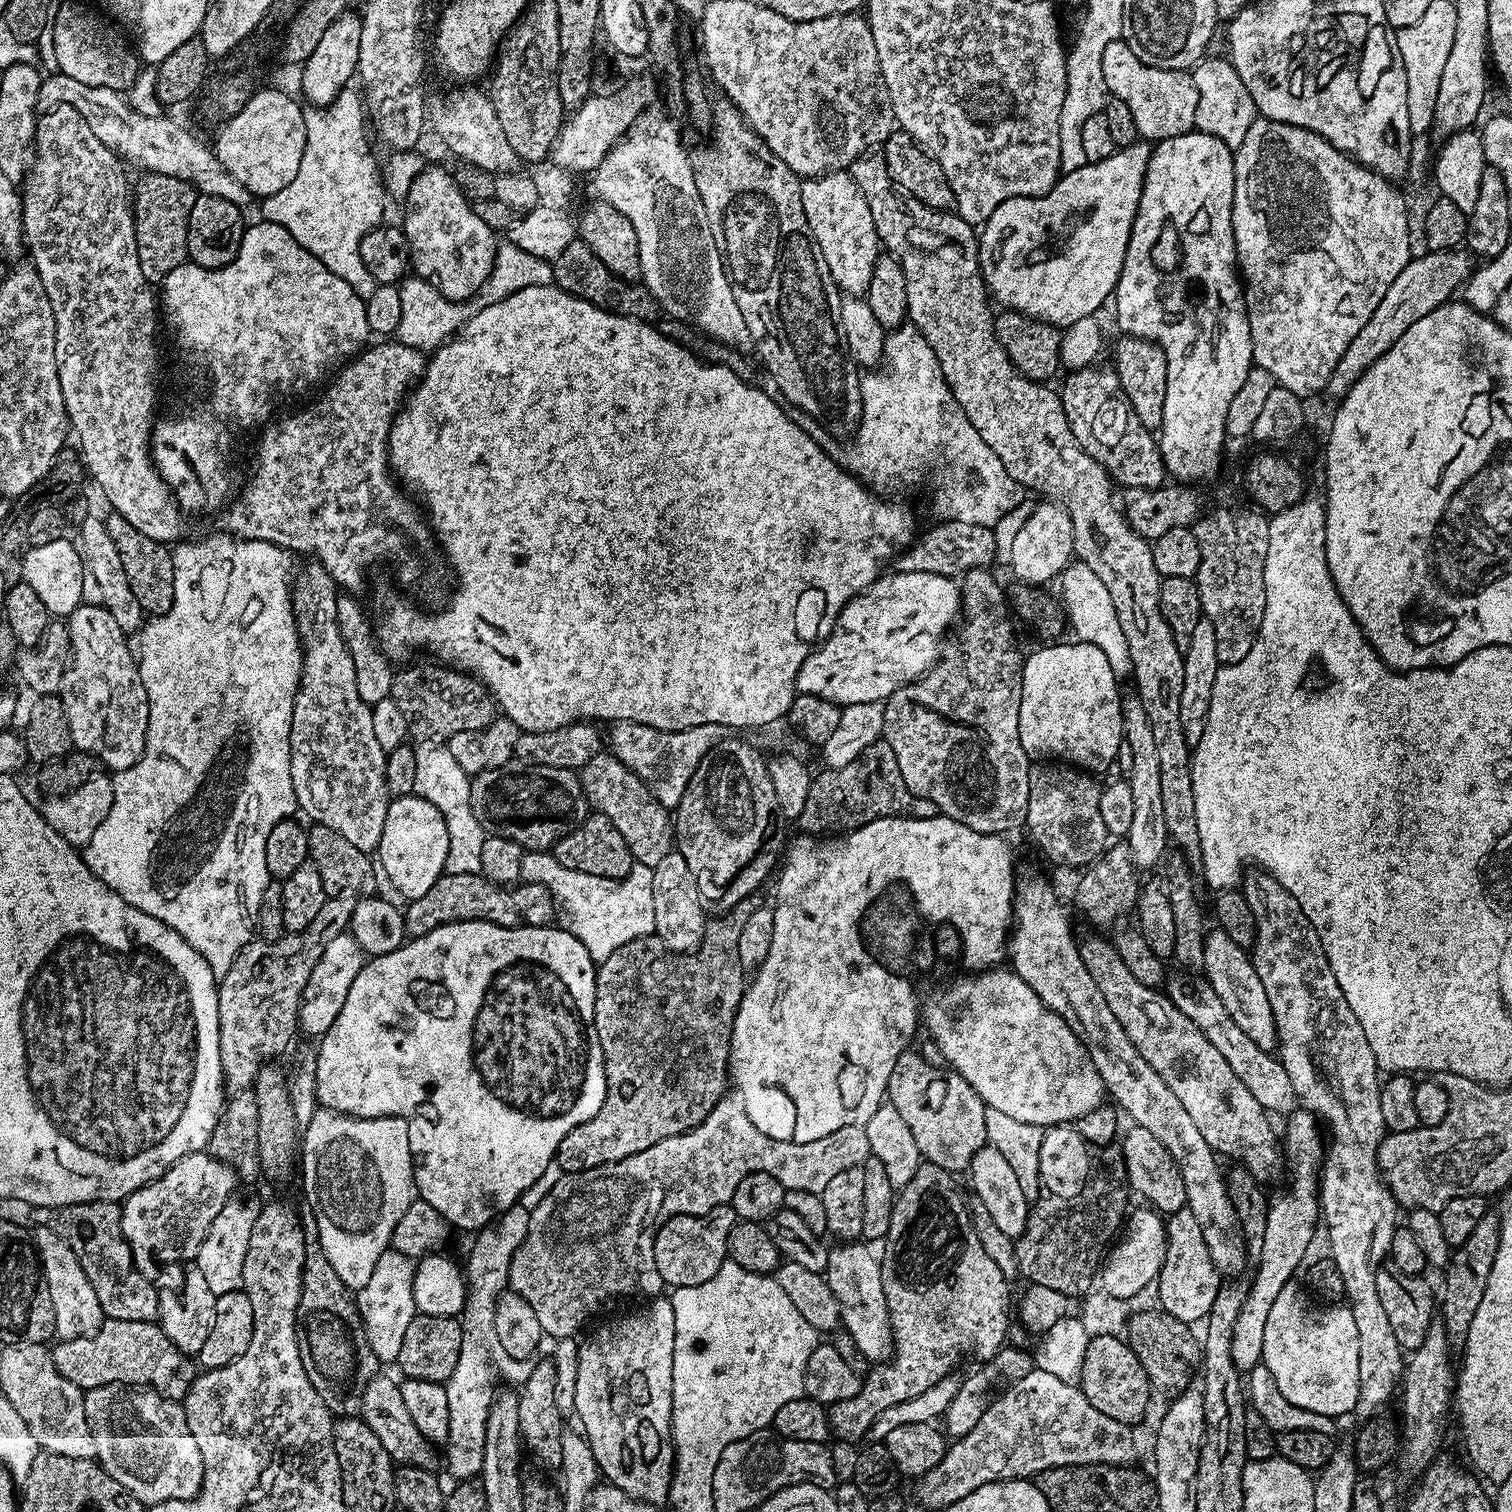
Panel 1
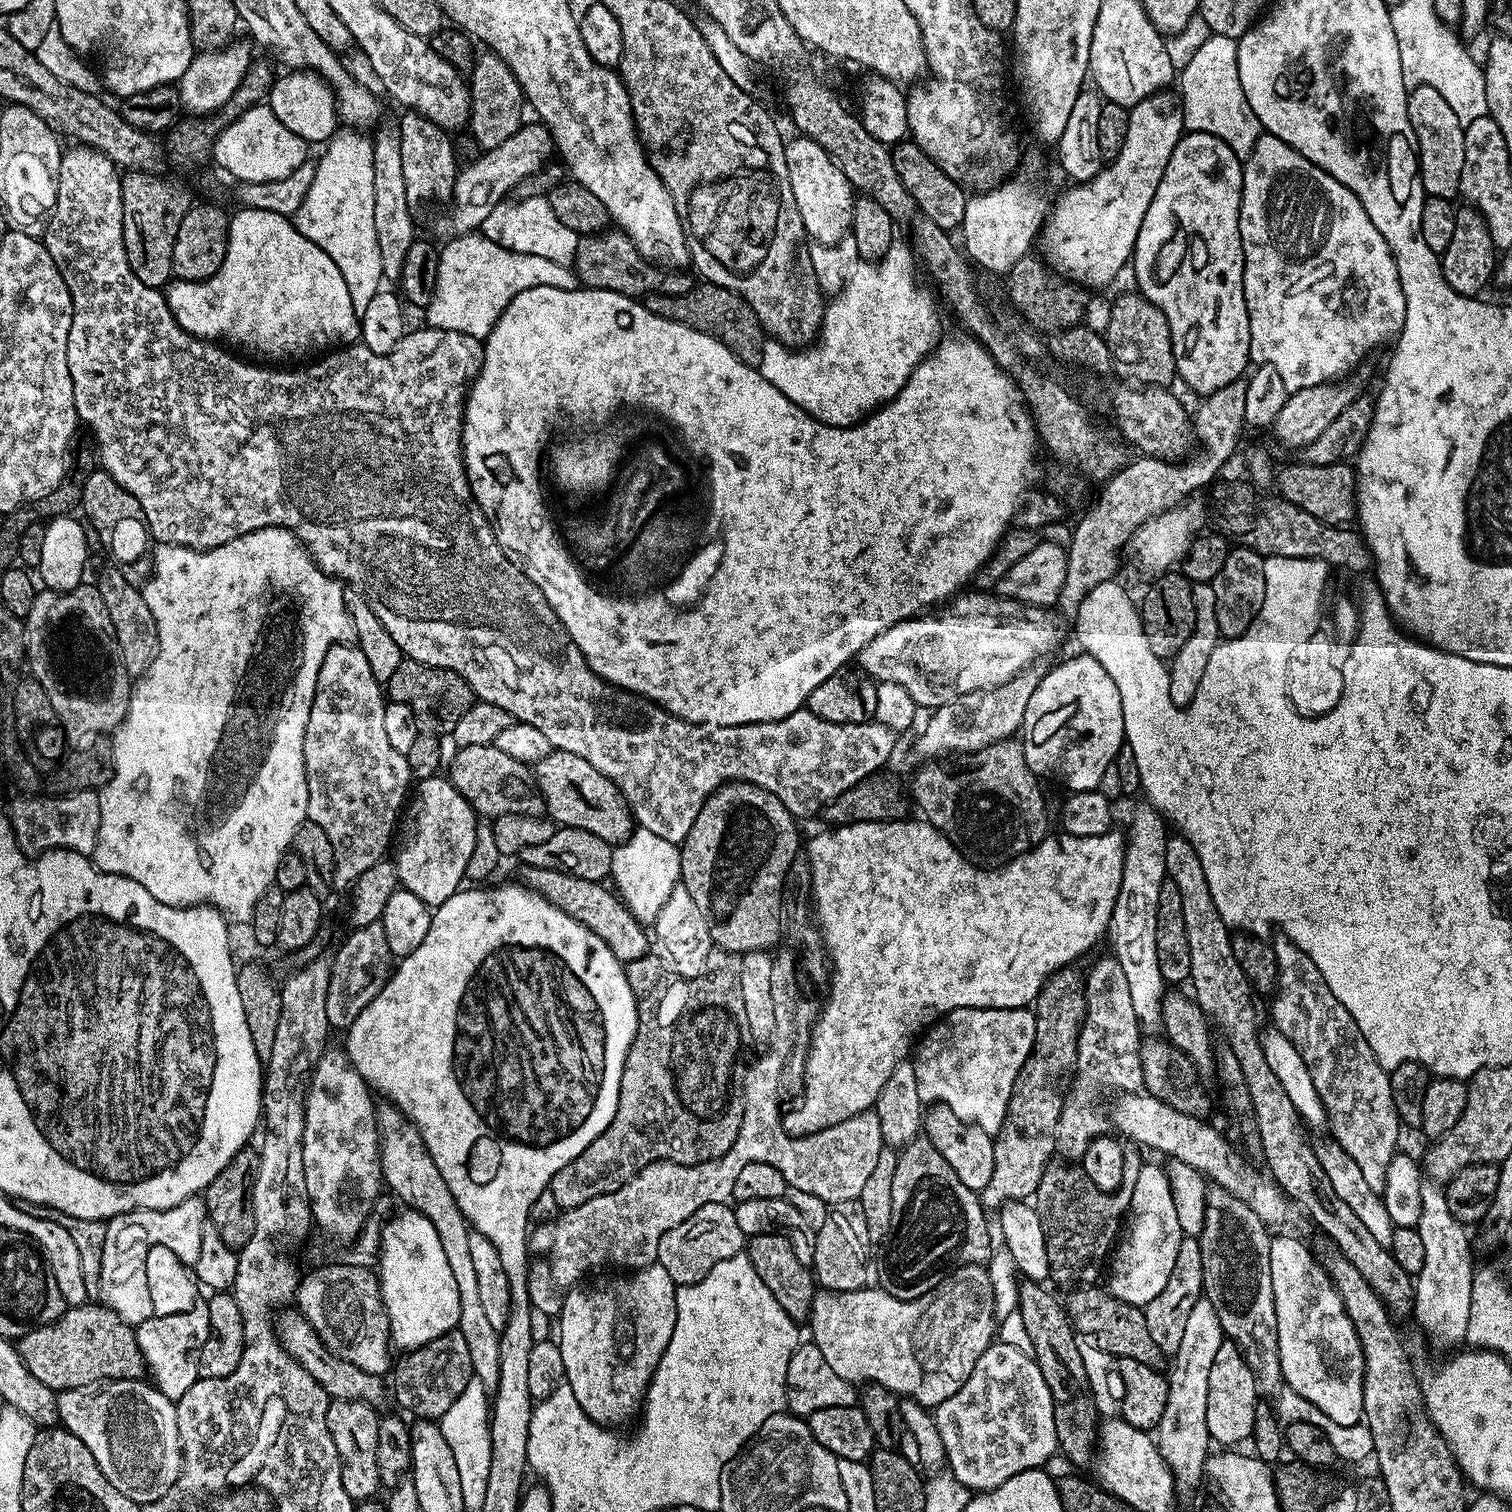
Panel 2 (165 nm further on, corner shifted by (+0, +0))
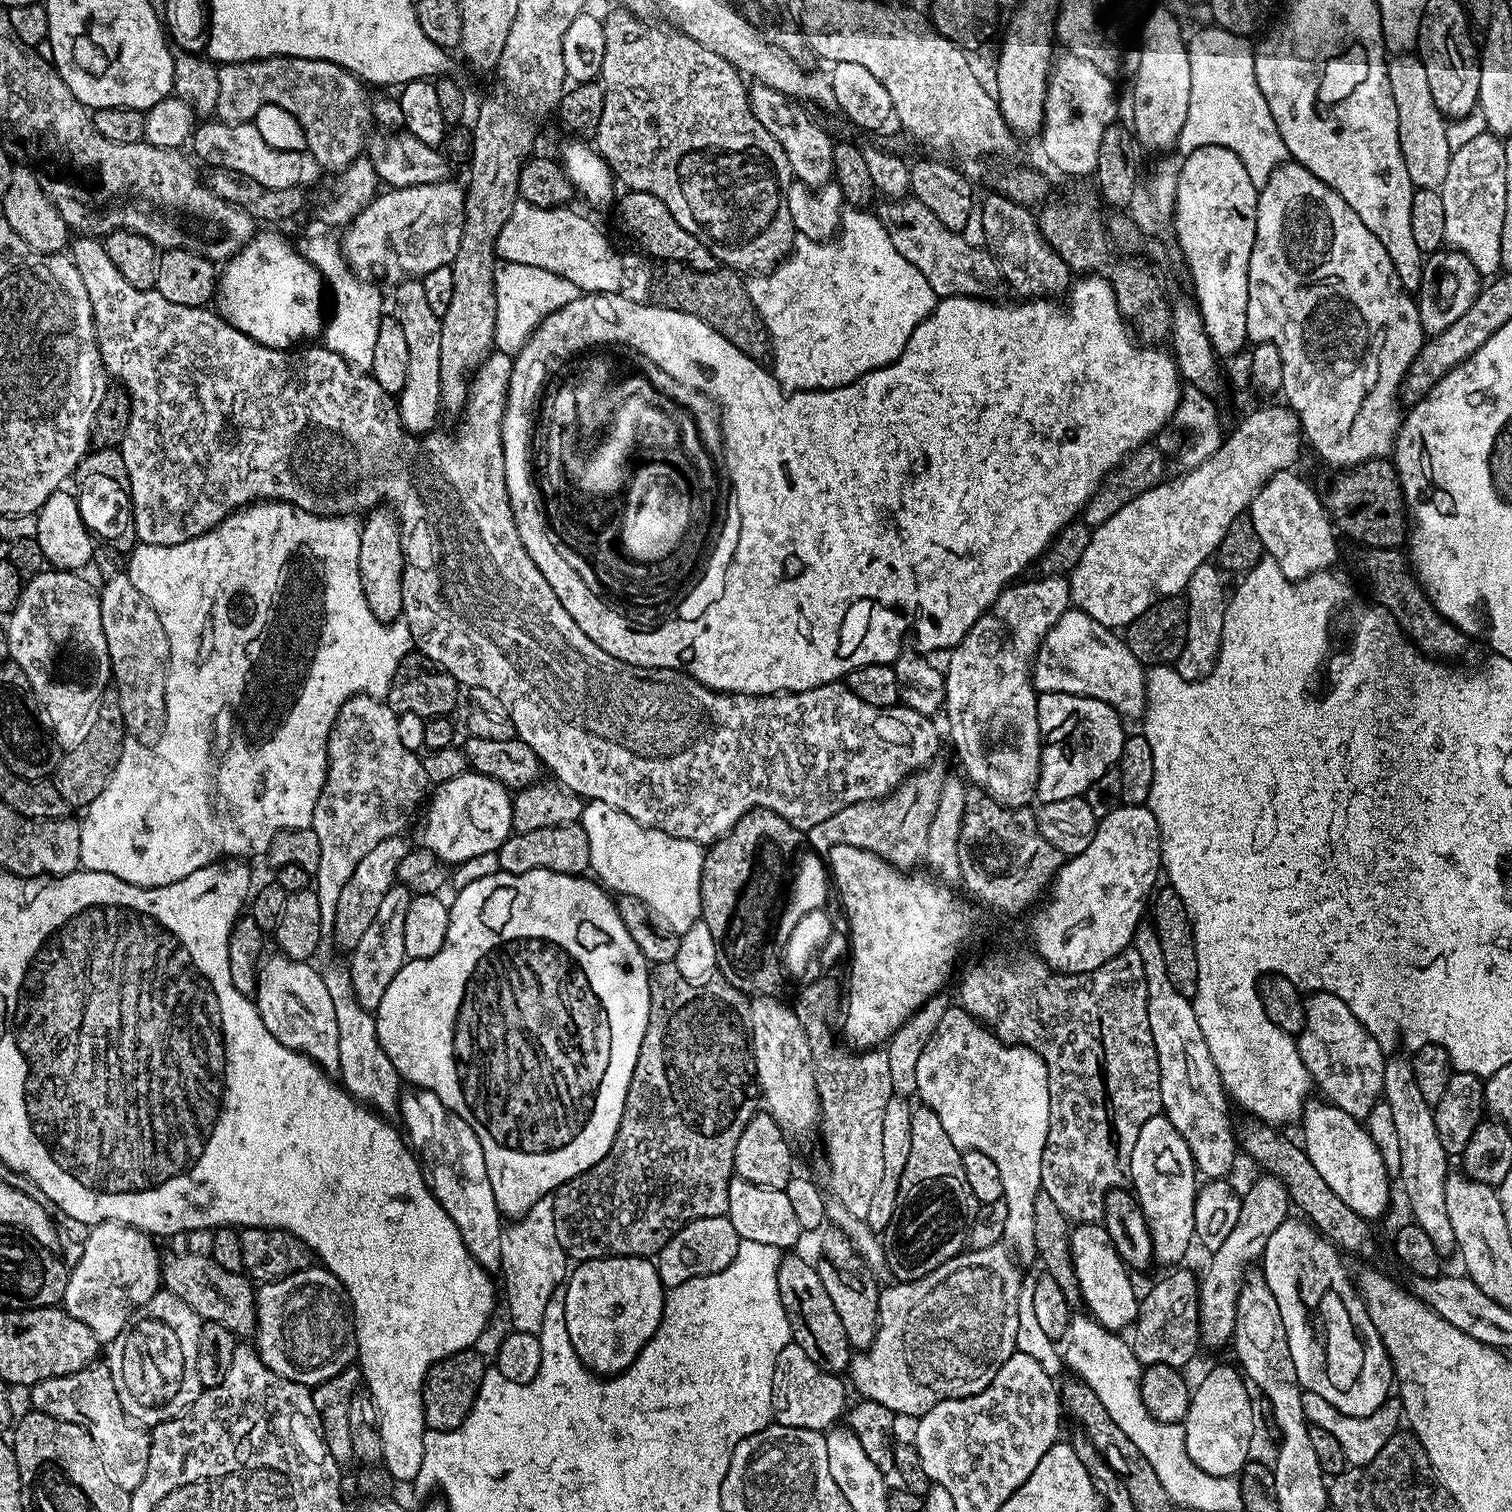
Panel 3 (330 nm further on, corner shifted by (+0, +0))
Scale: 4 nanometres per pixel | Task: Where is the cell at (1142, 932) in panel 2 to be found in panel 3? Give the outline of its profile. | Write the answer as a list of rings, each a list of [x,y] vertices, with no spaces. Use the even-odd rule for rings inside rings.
[[[1144,922],[1137,927],[1131,947],[1136,948],[1142,958],[1142,970],[1146,978],[1150,1034],[1154,1038],[1158,1070],[1161,1071],[1163,1115],[1167,1116],[1174,1130],[1186,1138],[1186,1146],[1190,1146],[1192,1161],[1201,1177],[1208,1180],[1227,1177],[1227,1172],[1236,1160],[1236,1152],[1238,1156],[1238,1136],[1235,1131],[1232,1133],[1224,1084],[1198,1028],[1192,1001],[1170,986],[1166,962],[1162,958],[1162,946],[1151,923]]]

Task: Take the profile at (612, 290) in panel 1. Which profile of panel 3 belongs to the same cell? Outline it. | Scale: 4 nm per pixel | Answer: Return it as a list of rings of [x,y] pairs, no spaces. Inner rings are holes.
[[[631,190],[623,193],[620,205],[616,212],[620,215],[620,224],[636,239],[636,244],[648,256],[653,256],[656,262],[667,262],[679,260],[686,262],[694,270],[713,272],[718,267],[714,254],[710,254],[707,244],[704,241],[694,238],[694,234],[686,234],[678,222],[674,222],[674,214],[666,210],[666,202],[662,198],[654,198],[654,194],[645,192],[633,192]]]

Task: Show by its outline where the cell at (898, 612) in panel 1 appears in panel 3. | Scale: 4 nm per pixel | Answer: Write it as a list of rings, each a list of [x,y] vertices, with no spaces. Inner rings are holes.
[[[1069,607],[1054,622],[1040,643],[1034,661],[1032,683],[1037,693],[1061,692],[1089,696],[1106,702],[1125,721],[1139,721],[1148,704],[1148,681],[1145,665],[1129,650],[1128,645],[1113,629],[1094,622],[1079,608]]]

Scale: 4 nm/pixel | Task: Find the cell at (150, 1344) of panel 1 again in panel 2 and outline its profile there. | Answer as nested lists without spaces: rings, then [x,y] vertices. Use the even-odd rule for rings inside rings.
[[[92,1303],[69,1307],[53,1324],[31,1328],[19,1337],[20,1357],[26,1362],[26,1370],[57,1393],[109,1380],[138,1380],[145,1375],[146,1361],[136,1341],[135,1327],[103,1303]]]

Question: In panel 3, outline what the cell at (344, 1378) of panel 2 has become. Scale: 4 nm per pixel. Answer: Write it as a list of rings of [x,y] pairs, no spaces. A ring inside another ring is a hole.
[[[185,1250],[179,1252],[177,1256],[165,1255],[163,1257],[163,1287],[169,1292],[178,1294],[182,1302],[189,1304],[200,1315],[201,1321],[218,1322],[226,1326],[226,1330],[235,1332],[240,1338],[248,1338],[251,1332],[253,1335],[258,1328],[257,1289],[253,1281],[247,1275],[224,1270],[211,1256],[198,1257]]]

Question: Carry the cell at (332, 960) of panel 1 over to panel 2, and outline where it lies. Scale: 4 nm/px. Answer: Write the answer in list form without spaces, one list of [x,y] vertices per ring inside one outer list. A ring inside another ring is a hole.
[[[378,922],[349,933],[348,941],[337,950],[336,957],[331,957],[332,973],[326,994],[326,1018],[333,1029],[340,1028],[340,1030],[347,1030],[356,1021],[358,1014],[362,1014],[362,1010],[366,1010],[366,1006],[374,1002],[374,998],[384,989],[394,971],[394,957],[390,950],[390,942],[386,940],[386,930]]]

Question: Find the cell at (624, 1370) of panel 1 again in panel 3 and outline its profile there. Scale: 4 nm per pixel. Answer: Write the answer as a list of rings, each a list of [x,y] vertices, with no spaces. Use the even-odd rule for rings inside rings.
[[[608,1256],[604,1260],[582,1260],[579,1261],[567,1274],[566,1283],[563,1285],[564,1301],[566,1302],[566,1334],[570,1334],[570,1346],[578,1354],[580,1361],[587,1366],[591,1372],[596,1373],[601,1378],[609,1376],[619,1376],[638,1358],[640,1351],[647,1346],[650,1338],[660,1328],[660,1323],[664,1317],[664,1297],[666,1289],[660,1280],[660,1275],[655,1263],[651,1259],[642,1256]]]

